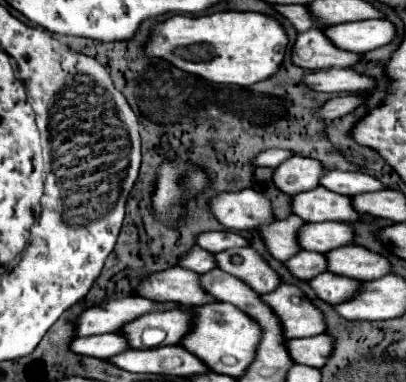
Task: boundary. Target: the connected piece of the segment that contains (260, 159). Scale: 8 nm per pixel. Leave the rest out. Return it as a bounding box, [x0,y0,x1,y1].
[252,149,292,167]

